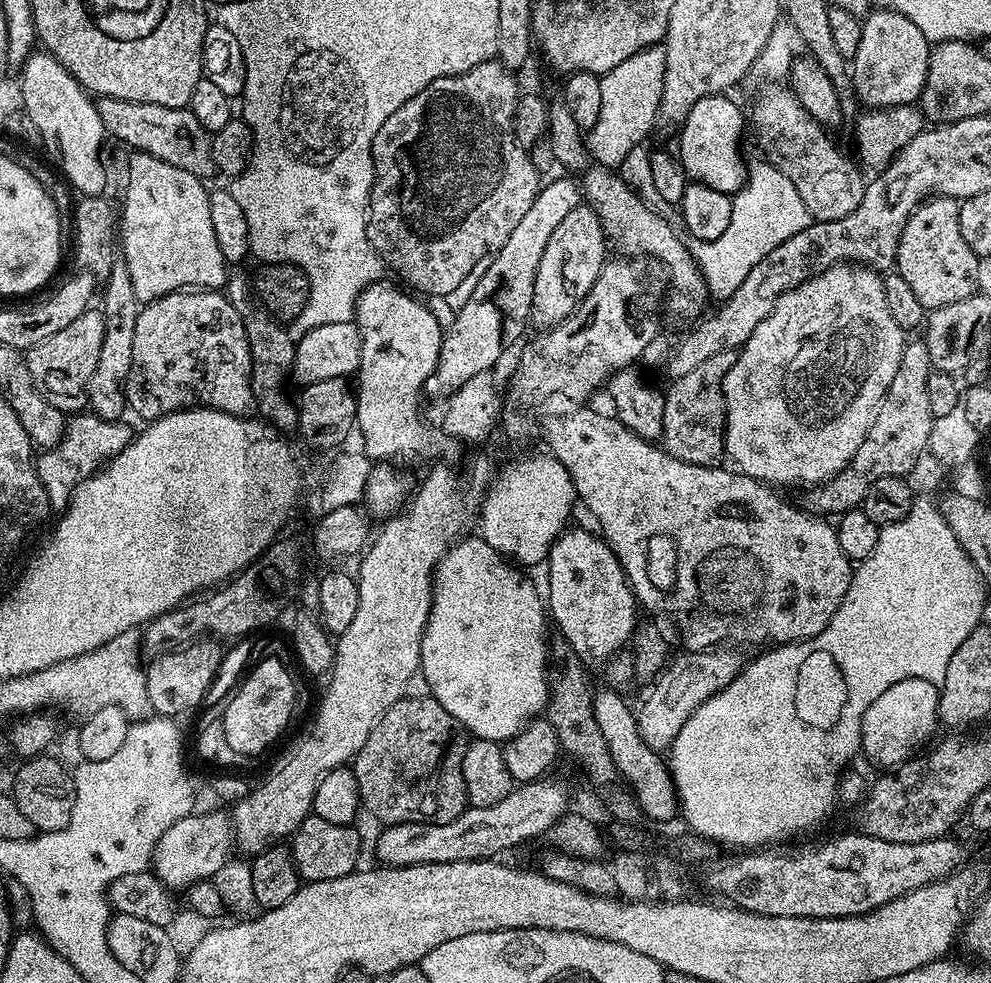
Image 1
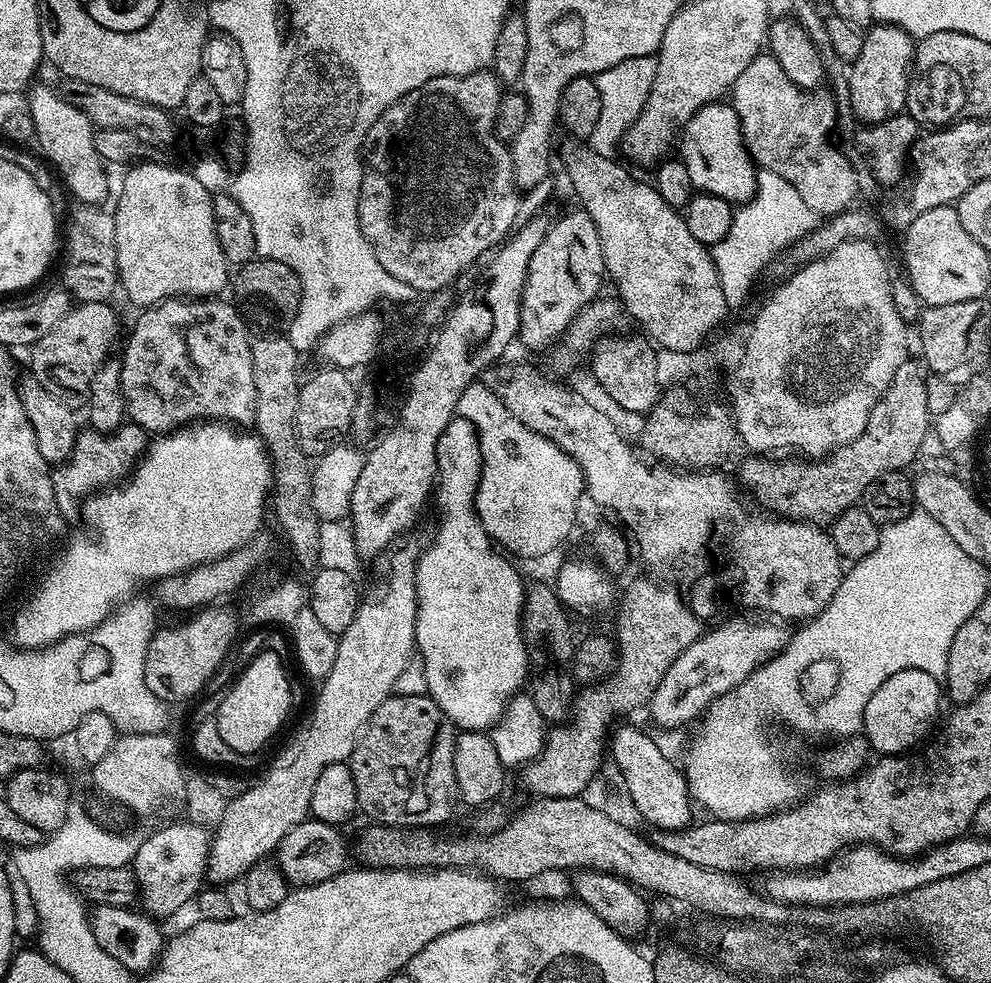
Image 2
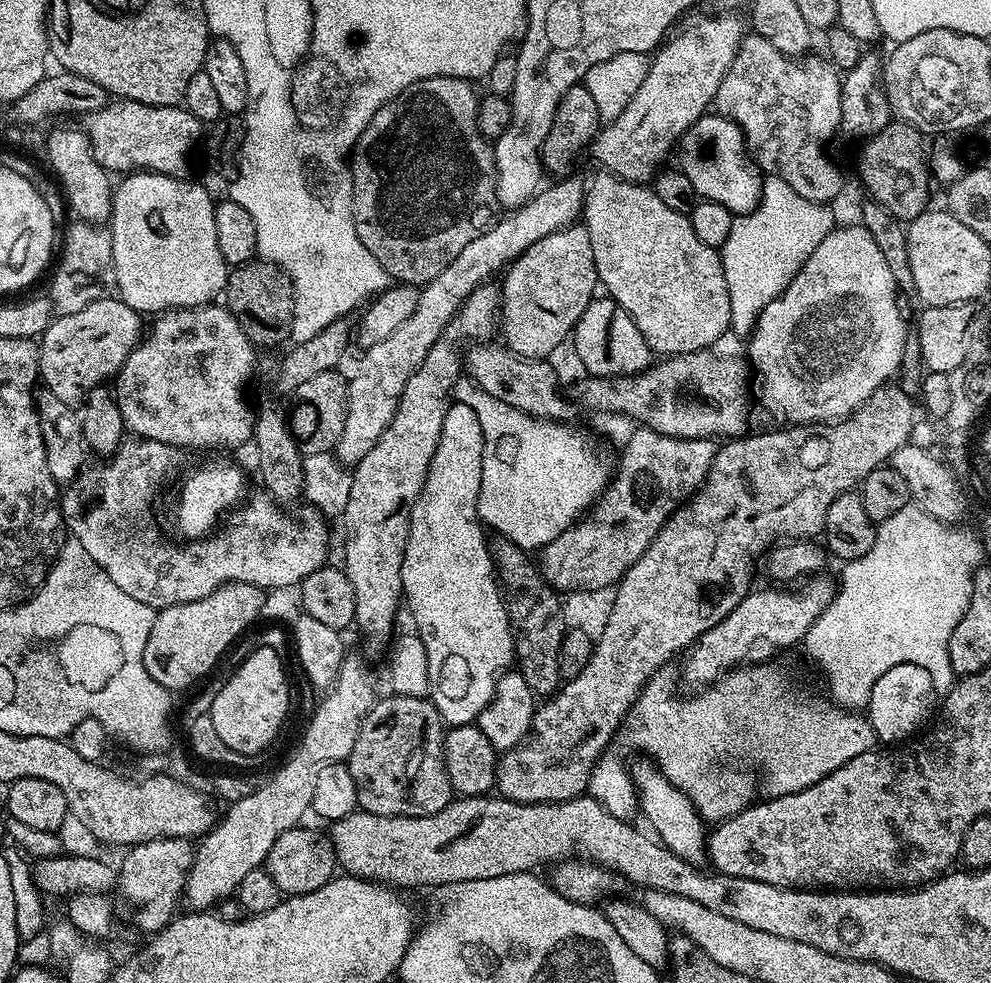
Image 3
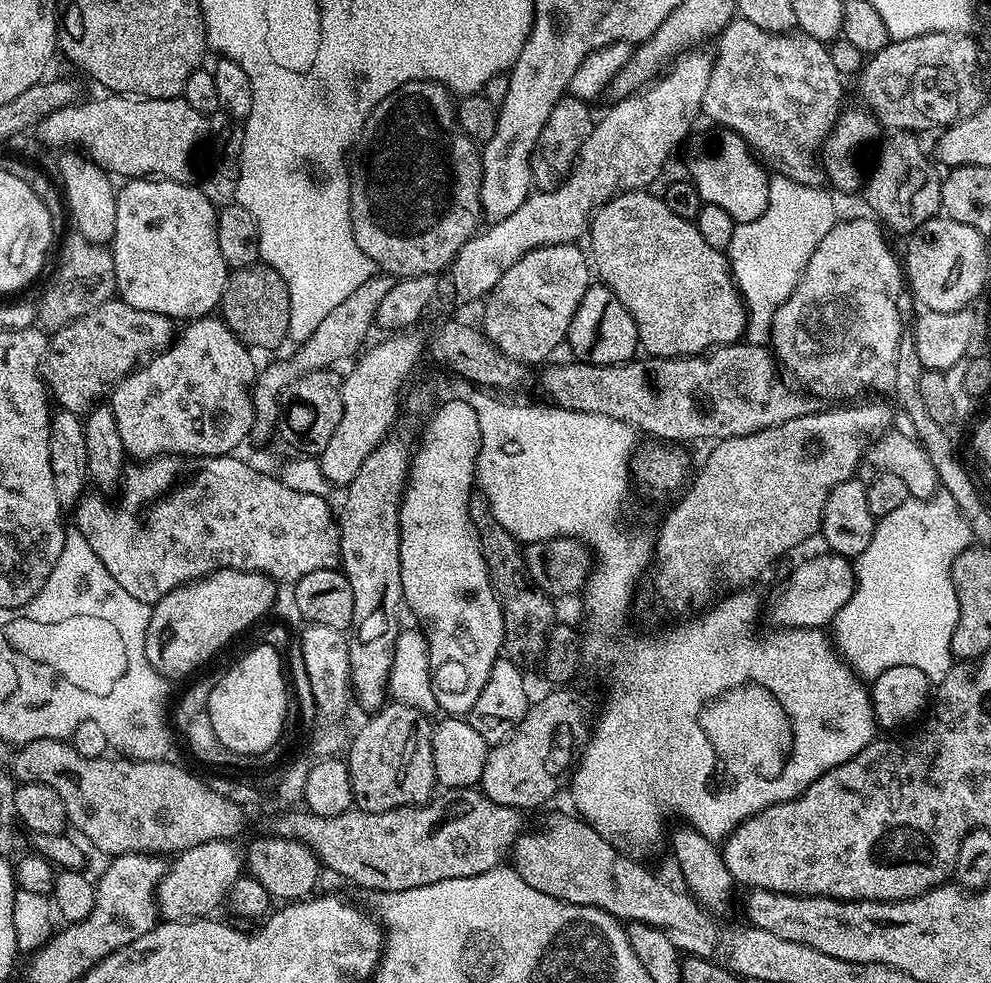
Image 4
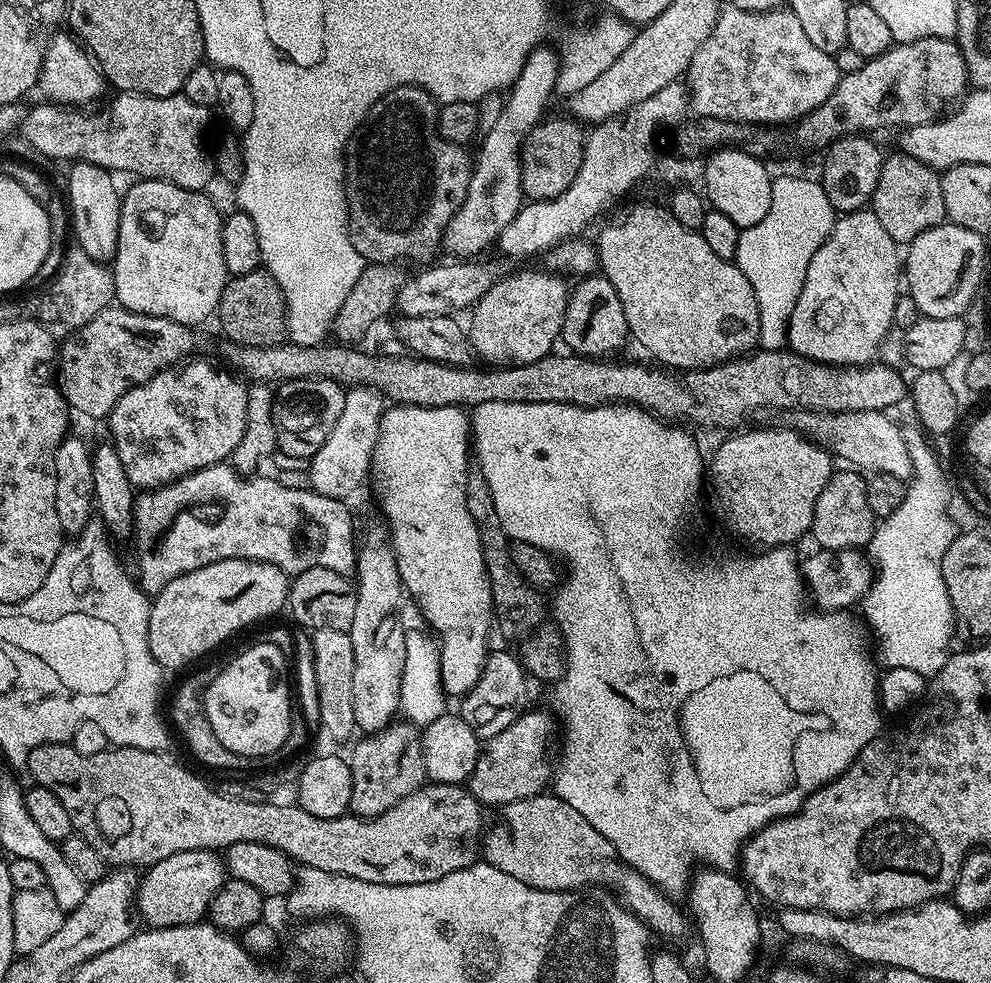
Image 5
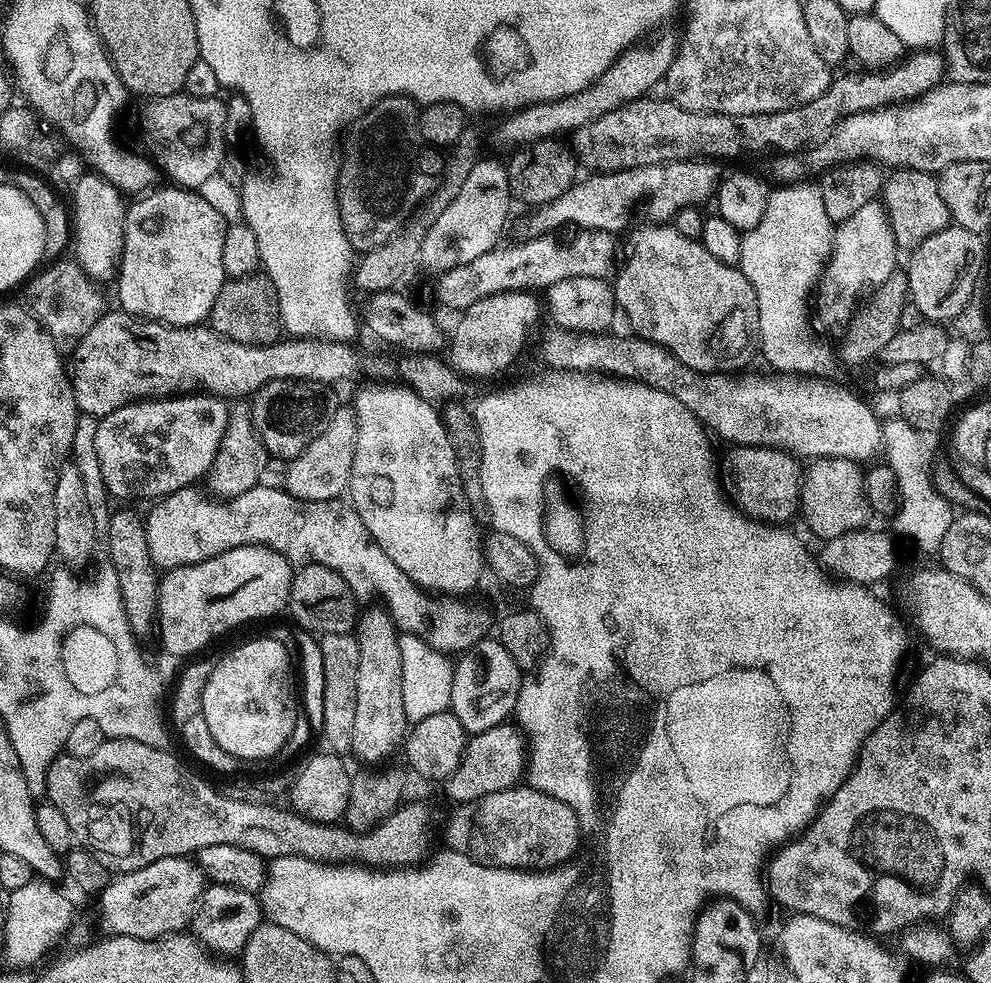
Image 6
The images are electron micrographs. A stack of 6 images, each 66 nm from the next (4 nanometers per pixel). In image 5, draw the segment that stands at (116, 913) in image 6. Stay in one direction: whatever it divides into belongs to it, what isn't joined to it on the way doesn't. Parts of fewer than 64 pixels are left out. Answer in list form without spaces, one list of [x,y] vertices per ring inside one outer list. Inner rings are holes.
[[[206,848],[174,854],[151,865],[145,872],[148,873],[139,877],[134,904],[139,919],[144,919],[148,928],[173,928],[203,921],[211,909],[212,899],[226,884],[223,859],[215,851]]]

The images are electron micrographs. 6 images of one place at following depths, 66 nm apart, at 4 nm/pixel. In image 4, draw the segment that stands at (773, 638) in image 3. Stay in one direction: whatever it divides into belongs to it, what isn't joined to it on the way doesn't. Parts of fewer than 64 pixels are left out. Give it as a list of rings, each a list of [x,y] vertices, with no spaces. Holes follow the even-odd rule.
[[[827,555],[812,556],[793,570],[788,585],[772,600],[768,616],[776,623],[773,625],[784,630],[820,630],[831,625],[838,610],[850,602],[856,593],[856,568],[853,561],[846,556]]]

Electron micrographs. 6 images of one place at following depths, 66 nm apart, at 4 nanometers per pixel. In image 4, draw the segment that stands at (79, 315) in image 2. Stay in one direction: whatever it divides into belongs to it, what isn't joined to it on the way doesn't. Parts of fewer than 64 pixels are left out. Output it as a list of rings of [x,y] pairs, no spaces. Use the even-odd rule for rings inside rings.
[[[113,298],[47,337],[42,379],[51,399],[55,403],[57,400],[63,411],[87,414],[129,372],[133,372],[141,362],[163,352],[173,339],[174,324],[167,316],[138,310],[125,300]]]

